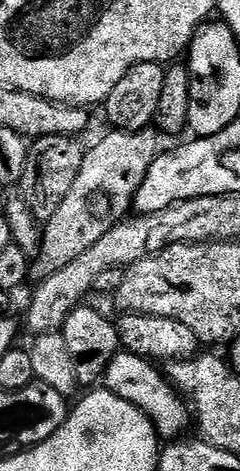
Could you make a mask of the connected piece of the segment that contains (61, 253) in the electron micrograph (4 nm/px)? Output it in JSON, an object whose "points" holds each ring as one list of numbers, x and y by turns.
{"points":[[153,129,144,131,118,131,110,130,110,135,105,135,92,148,86,150,83,157,83,165,71,185,71,193,63,197,63,205,55,209,55,213,50,219,44,220,41,236,41,247,30,262,30,280,38,283,51,277,52,273,57,273,64,266,71,264,79,257,79,253,87,253,103,233,107,233,122,219,126,218,134,210,133,199,139,193,139,185,147,177,147,169,157,160,159,152,162,150,158,132]]}

